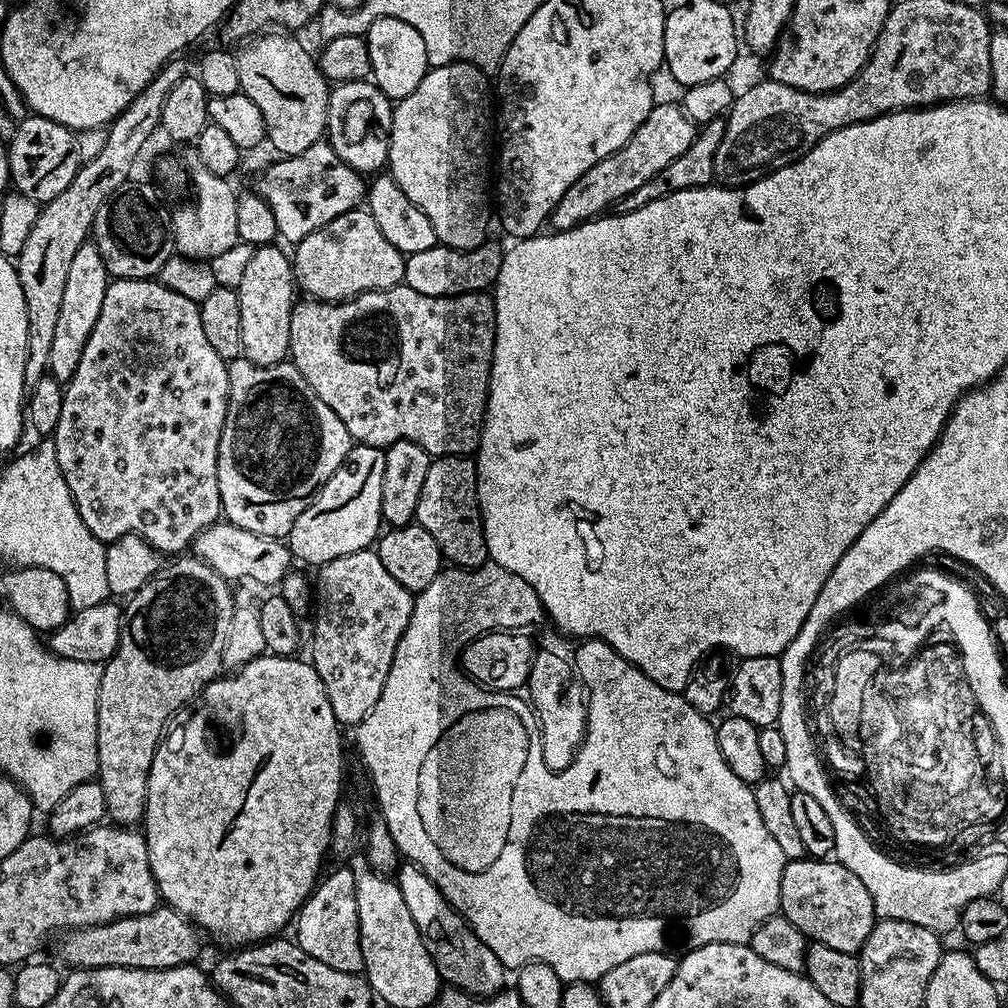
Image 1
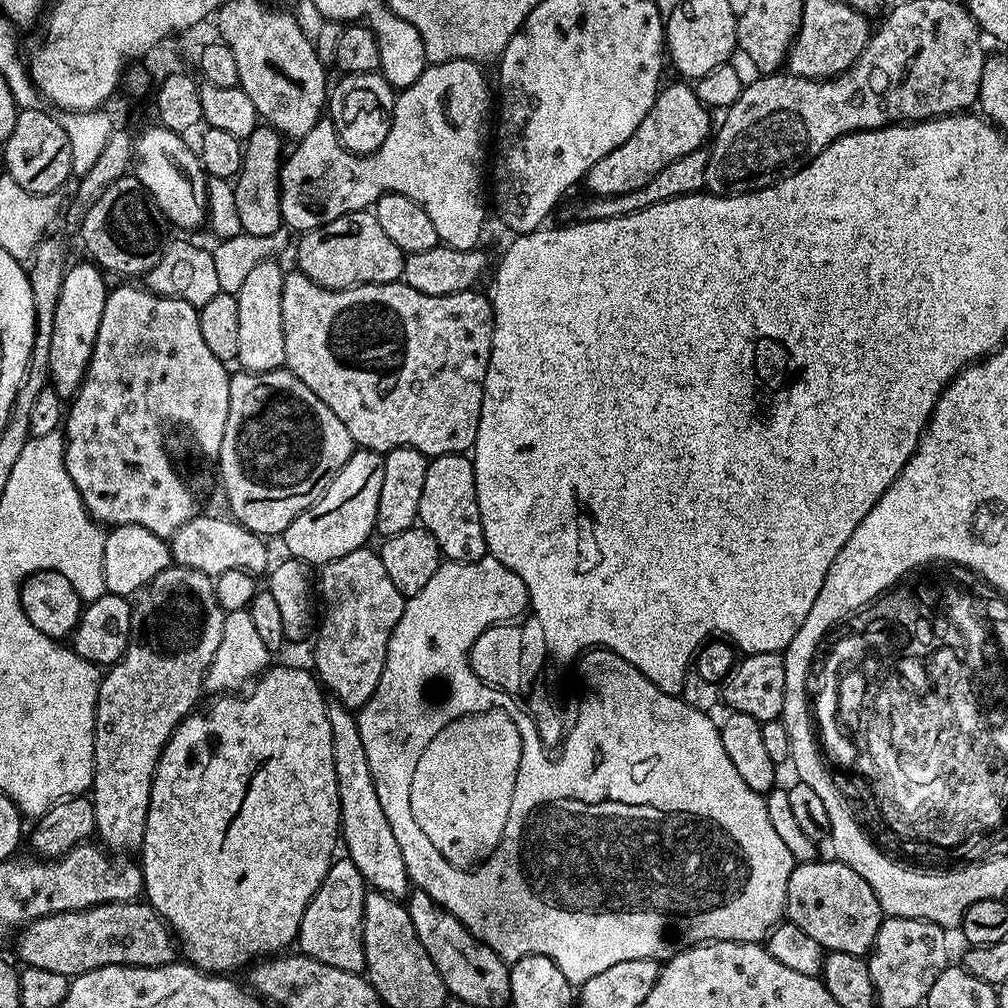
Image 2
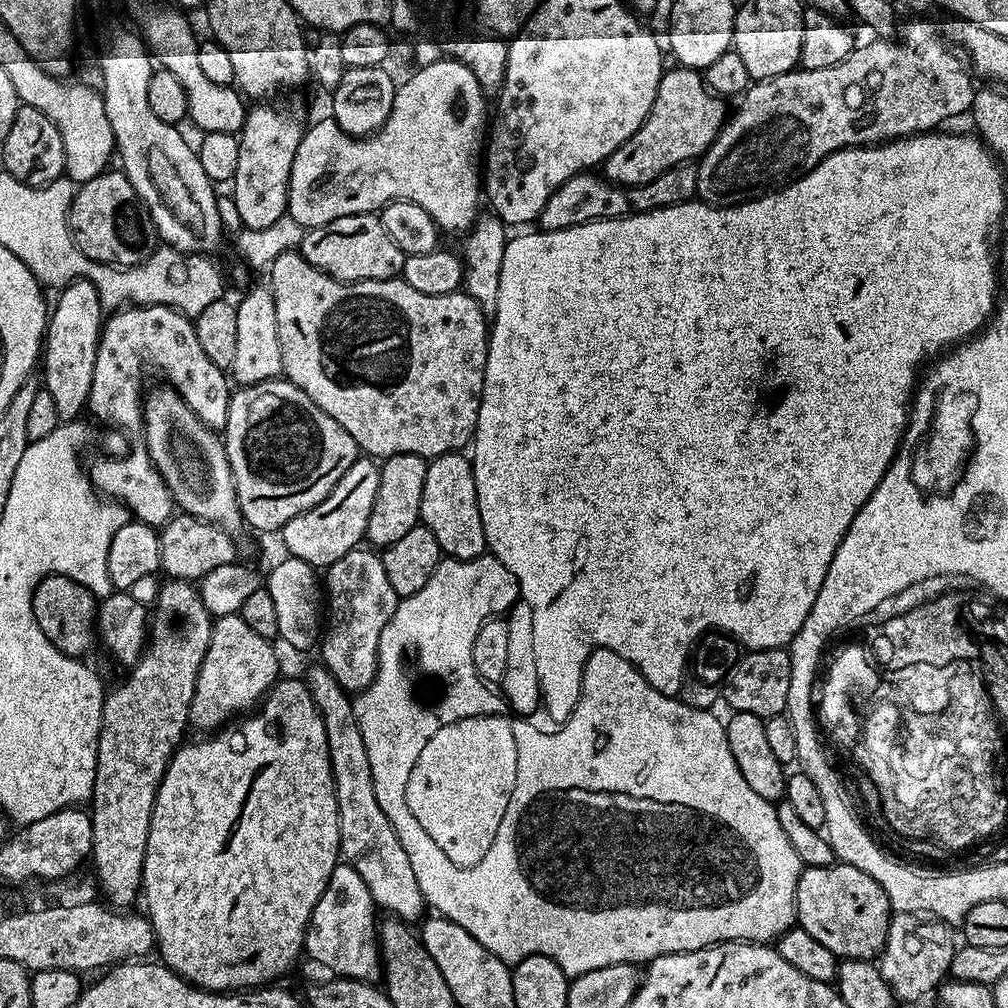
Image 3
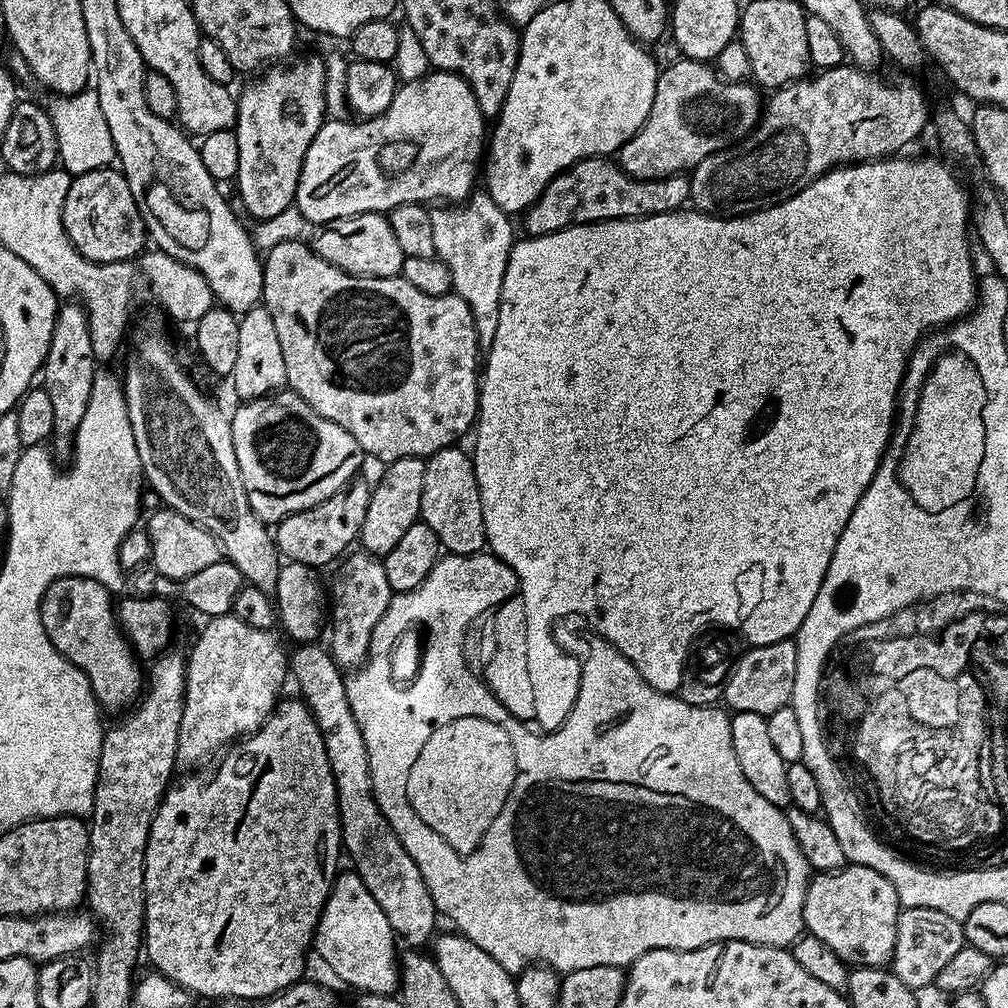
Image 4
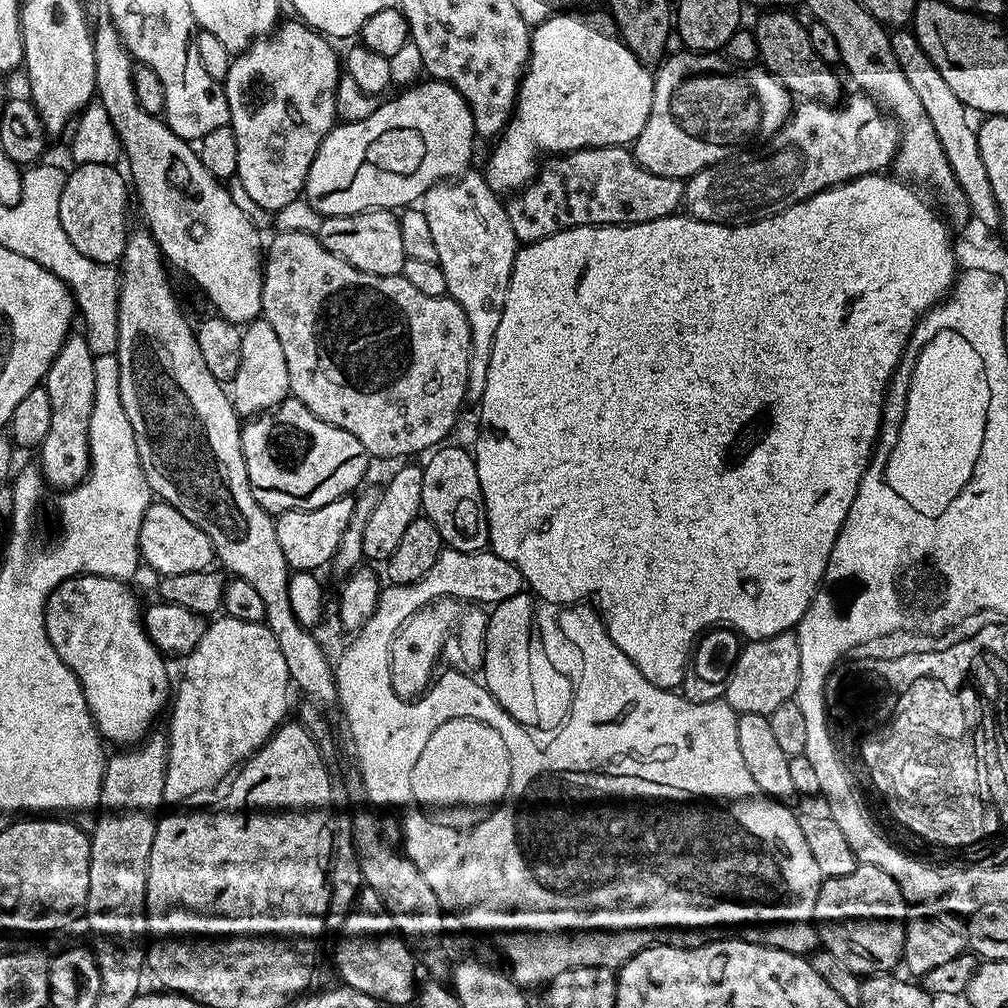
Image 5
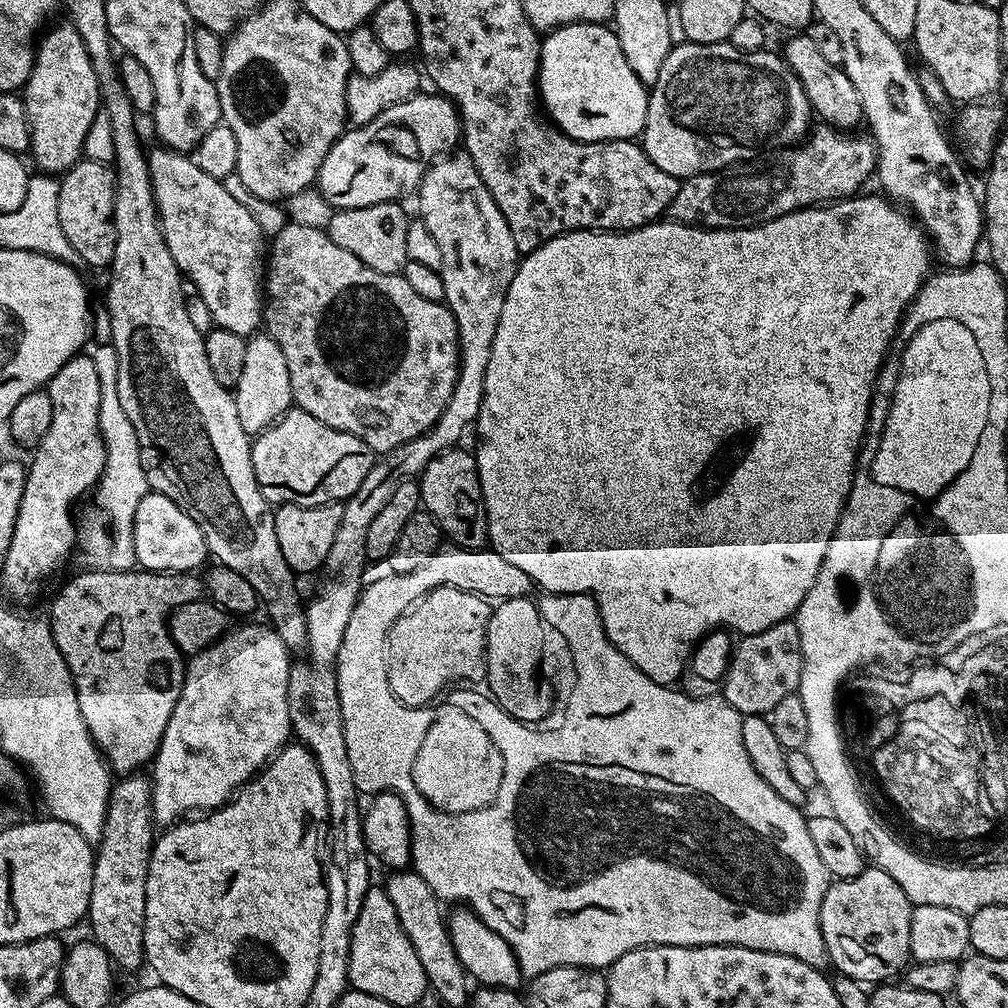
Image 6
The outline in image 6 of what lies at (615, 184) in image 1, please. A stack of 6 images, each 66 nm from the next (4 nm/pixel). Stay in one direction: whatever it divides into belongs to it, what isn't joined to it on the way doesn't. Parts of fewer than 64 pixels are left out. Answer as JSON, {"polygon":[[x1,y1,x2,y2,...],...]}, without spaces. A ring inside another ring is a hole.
{"polygon":[[677,43,666,54,658,82,650,85,648,113,642,133,642,147,658,170,677,178,719,172,737,162,751,162,773,150,799,145,807,137,814,113,802,82,790,70,783,55,769,50,743,52,730,43]]}

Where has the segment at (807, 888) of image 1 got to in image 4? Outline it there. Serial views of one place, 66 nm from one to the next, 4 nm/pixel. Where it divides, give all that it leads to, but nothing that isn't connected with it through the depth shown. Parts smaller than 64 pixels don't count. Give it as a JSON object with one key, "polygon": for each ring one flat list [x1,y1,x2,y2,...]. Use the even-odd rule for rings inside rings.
{"polygon":[[848,864,839,872,822,872,808,882,804,903,804,926,822,938,845,964,857,968,882,968,891,965,898,934,900,899,878,870]]}

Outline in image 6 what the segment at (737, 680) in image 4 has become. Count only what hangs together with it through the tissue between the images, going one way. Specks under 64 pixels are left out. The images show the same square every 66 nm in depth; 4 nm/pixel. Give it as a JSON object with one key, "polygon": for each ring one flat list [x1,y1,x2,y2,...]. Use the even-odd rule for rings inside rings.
{"polygon":[[789,618,761,632,741,635,739,639,735,641,732,649,732,661,728,667,728,677,724,679,723,698,727,704,734,706,734,710,740,712,741,717,767,717,778,702,782,701,782,698,795,693,799,689,804,655,802,654,802,642,798,634,798,626,795,619]]}

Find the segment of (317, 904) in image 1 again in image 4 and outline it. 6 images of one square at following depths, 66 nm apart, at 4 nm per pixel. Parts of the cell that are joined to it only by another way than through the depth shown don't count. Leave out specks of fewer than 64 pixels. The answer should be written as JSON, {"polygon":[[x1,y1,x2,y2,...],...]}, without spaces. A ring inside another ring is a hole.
{"polygon":[[347,870,340,877,331,881,328,889,328,901,320,920,316,924,314,937,314,952,320,955,320,960,344,984,356,988,357,993,369,992,370,994,393,995,400,986,400,966,398,963,398,937,393,932,390,922,386,922,386,914,382,914,382,906,374,902,374,894,366,890,360,875,355,870]]}

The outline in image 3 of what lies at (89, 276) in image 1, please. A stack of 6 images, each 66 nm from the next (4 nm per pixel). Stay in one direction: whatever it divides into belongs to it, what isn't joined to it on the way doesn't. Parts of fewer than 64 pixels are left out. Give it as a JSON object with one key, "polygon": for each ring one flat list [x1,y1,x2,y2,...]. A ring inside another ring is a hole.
{"polygon":[[76,280,67,287,61,289,56,305,51,305,46,329,46,339,42,345,42,368,44,364,44,376,42,375,42,388,54,398,54,406,58,409,61,421,72,422,76,415,87,409,90,398,90,386,94,378,94,362,100,345,100,333,102,331,102,309,98,298,97,288,88,280]]}

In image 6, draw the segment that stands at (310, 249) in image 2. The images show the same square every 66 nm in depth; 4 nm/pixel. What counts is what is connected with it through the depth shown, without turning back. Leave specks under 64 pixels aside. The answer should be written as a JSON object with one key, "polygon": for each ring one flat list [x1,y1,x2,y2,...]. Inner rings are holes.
{"polygon":[[393,202,333,211,326,229,328,237,342,246,342,250,350,250,354,258,366,262,370,270,378,270,382,274,399,273,409,259,406,254,406,230,410,216,404,213,402,205]]}

